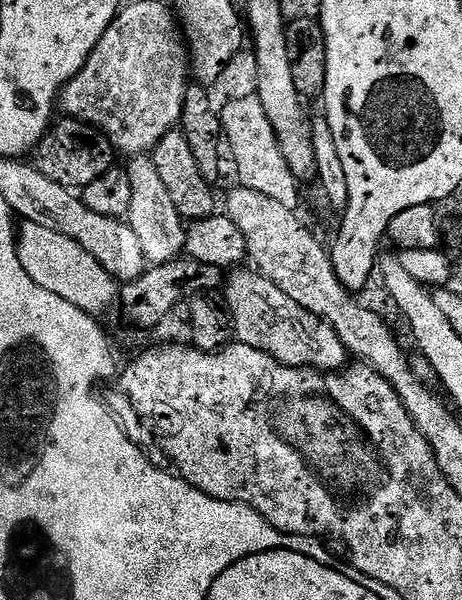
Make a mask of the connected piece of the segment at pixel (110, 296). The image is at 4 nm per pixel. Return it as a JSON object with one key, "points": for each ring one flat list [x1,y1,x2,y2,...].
{"points":[[22,222,17,233,17,252,19,253,19,265,23,265,23,269,27,269,27,277,31,277,31,281,35,281,35,285,43,285,43,289,47,293,55,293,55,297,63,297,63,301,71,301,71,305,83,309,83,313,101,317,104,311,112,309,113,302,115,304,118,302,118,280,114,279,111,273,107,273,107,269,103,269,103,265,99,265,99,261,95,261,95,257,91,257,91,253,87,253,87,249,83,249,83,245,71,241,71,237,67,237,63,233,55,233,55,229]]}

